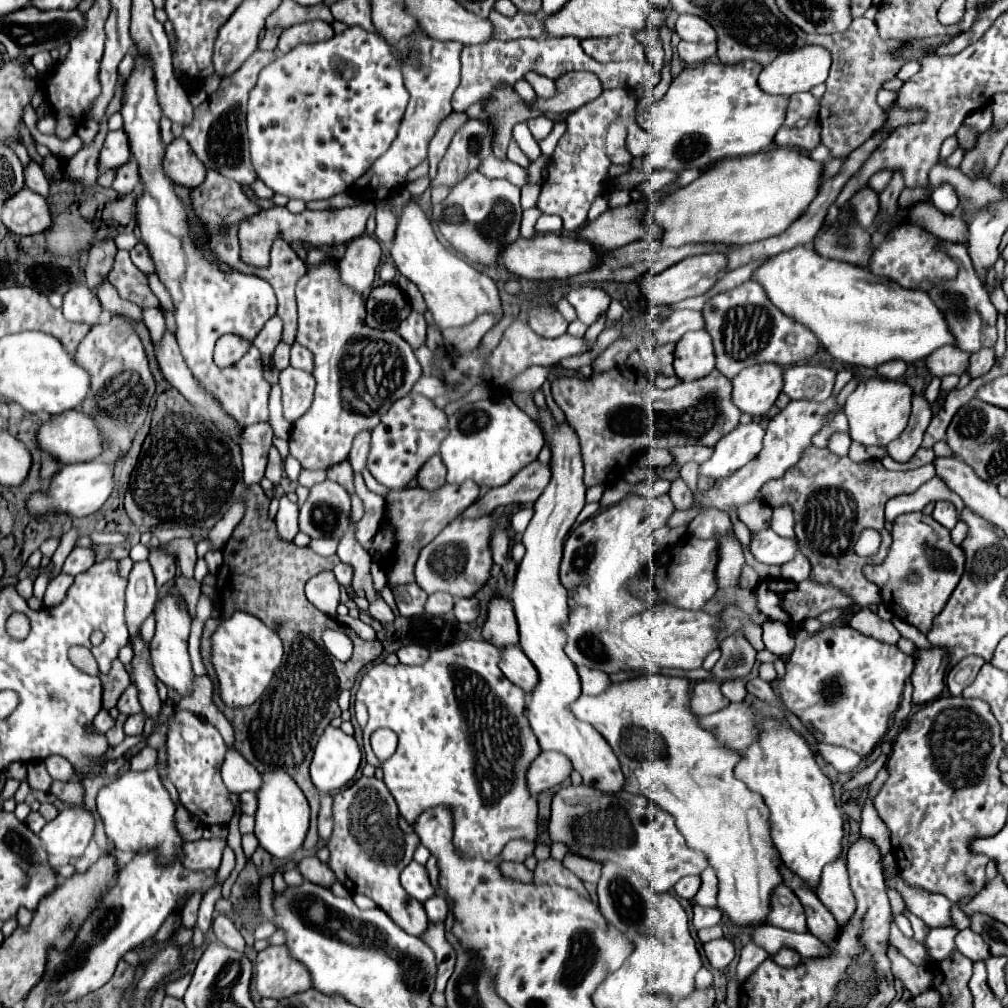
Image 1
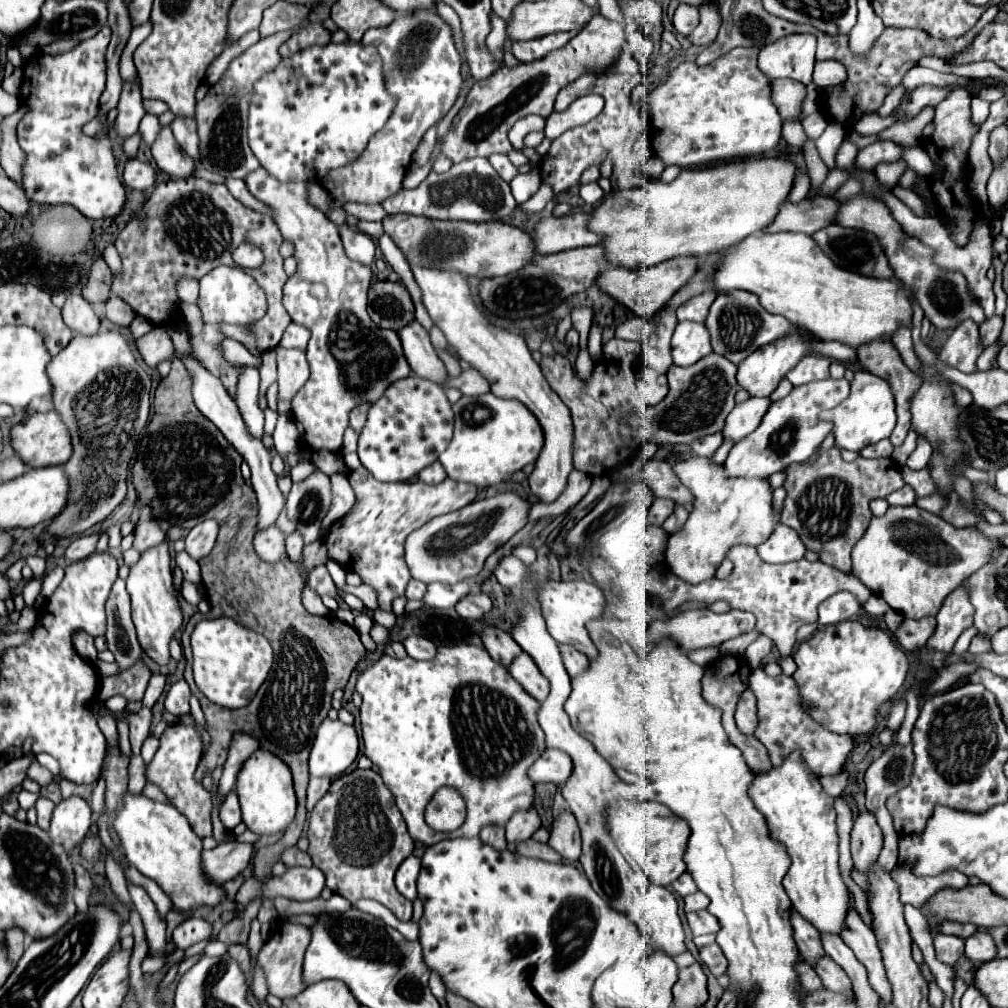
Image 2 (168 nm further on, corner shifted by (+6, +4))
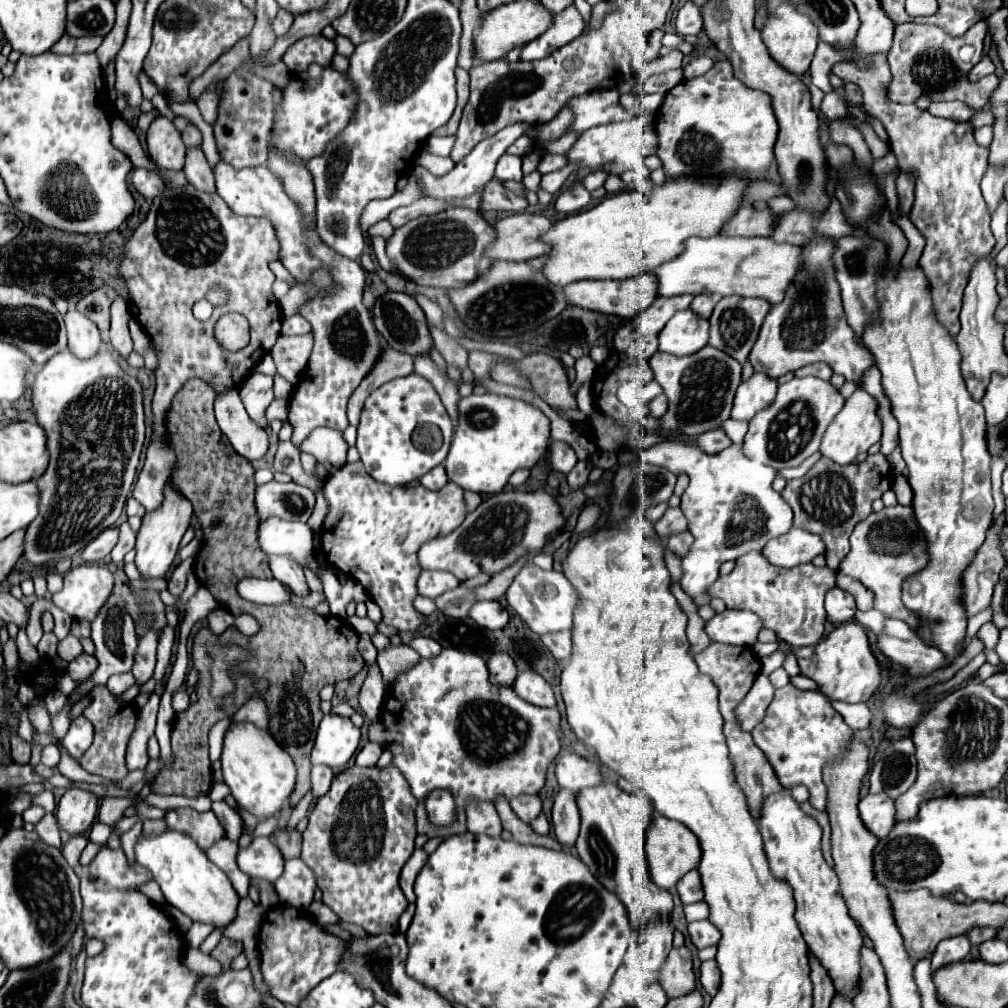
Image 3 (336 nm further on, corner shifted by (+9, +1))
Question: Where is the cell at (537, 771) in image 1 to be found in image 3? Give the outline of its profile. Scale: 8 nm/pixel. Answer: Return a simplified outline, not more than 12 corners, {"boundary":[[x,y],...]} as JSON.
{"boundary":[[578,754],[556,758],[560,788],[580,790],[602,782],[600,768]]}

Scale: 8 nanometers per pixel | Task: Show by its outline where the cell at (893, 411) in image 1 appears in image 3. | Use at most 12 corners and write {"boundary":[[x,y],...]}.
{"boundary":[[858,388],[820,452],[850,464],[882,438],[878,402]]}

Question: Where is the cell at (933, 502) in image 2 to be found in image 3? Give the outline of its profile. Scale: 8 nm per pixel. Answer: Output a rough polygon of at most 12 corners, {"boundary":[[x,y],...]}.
{"boundary":[[902,474],[894,478],[892,490],[900,504],[912,506],[912,488]]}

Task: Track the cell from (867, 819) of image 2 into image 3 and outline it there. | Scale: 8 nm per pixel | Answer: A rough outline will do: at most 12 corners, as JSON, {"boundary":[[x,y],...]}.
{"boundary":[[884,794],[860,800],[860,820],[876,838],[896,824],[894,800]]}

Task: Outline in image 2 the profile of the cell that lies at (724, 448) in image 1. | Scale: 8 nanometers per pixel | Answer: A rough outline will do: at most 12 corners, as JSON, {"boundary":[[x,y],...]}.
{"boundary":[[749,397],[727,417],[723,437],[737,443],[759,427],[769,397]]}

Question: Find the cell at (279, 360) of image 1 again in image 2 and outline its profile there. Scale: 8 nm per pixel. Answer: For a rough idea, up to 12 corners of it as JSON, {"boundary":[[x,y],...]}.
{"boundary":[[265,351],[259,395],[265,397],[267,387],[277,381],[275,351]]}

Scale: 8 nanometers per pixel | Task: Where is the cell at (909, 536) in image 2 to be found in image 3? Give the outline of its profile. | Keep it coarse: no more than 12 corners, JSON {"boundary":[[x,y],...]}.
{"boundary":[[914,508],[872,512],[850,536],[840,574],[874,608],[912,628],[902,584],[930,556]]}

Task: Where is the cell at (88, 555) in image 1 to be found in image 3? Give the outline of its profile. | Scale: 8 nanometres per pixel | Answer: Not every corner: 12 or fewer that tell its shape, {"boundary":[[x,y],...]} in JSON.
{"boundary":[[106,528],[80,550],[84,562],[100,562],[118,540],[118,528]]}

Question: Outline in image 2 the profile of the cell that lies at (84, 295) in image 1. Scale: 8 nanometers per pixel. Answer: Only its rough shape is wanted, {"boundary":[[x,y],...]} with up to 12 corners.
{"boundary":[[69,295],[63,321],[75,335],[95,335],[99,319],[81,295]]}

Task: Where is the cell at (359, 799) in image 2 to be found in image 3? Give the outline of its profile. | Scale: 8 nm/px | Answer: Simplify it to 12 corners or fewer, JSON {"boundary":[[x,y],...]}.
{"boundary":[[394,766],[346,768],[308,816],[324,904],[398,932],[414,808]]}

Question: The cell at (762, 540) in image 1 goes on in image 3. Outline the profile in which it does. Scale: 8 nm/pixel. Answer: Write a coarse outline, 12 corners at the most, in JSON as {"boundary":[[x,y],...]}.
{"boundary":[[790,528],[762,556],[778,568],[810,562],[824,552],[816,534]]}

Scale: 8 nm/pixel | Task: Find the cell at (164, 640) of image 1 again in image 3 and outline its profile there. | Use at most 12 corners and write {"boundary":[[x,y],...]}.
{"boundary":[[166,486],[136,536],[142,580],[164,578],[190,524],[190,502]]}

